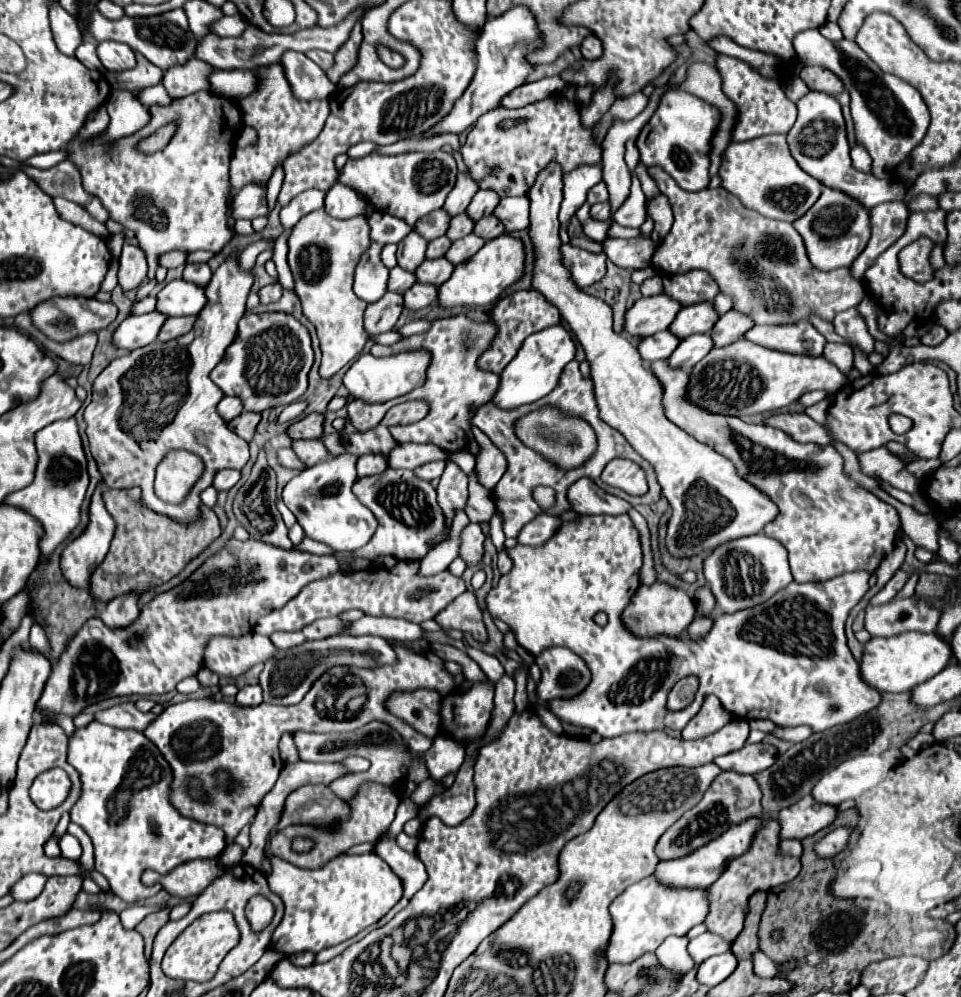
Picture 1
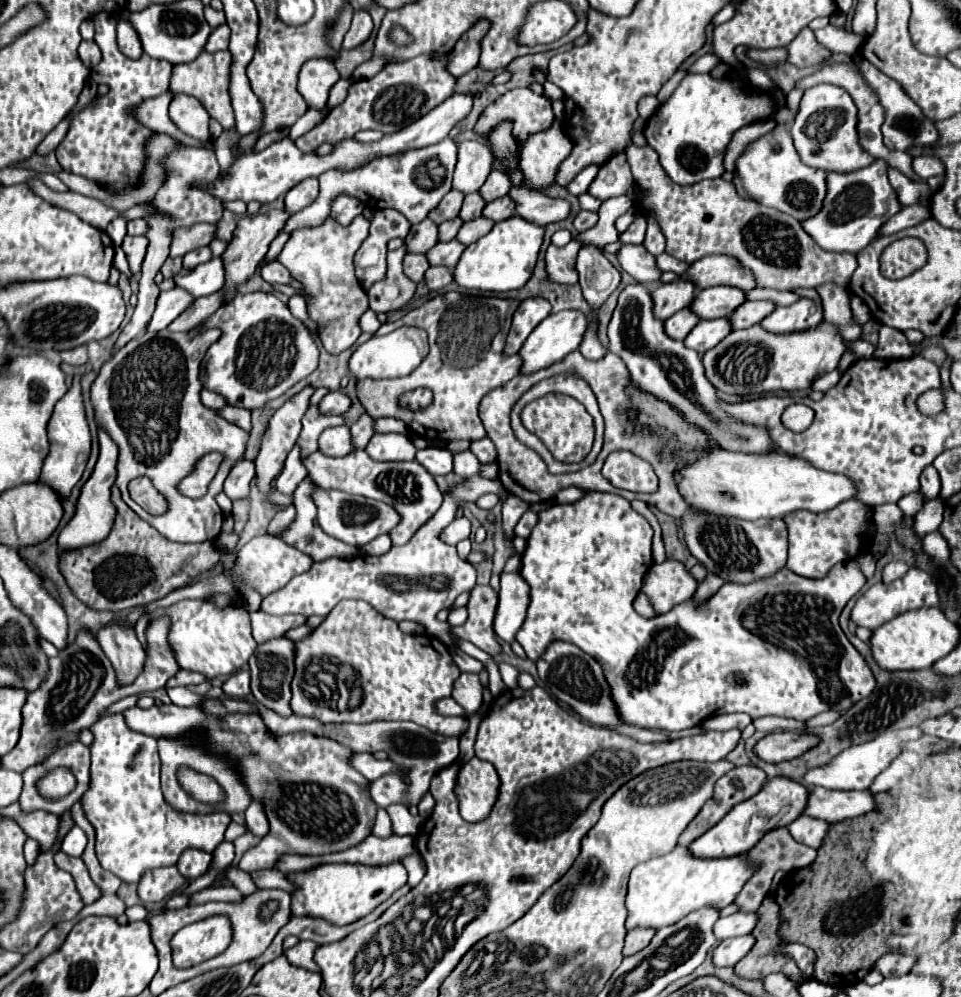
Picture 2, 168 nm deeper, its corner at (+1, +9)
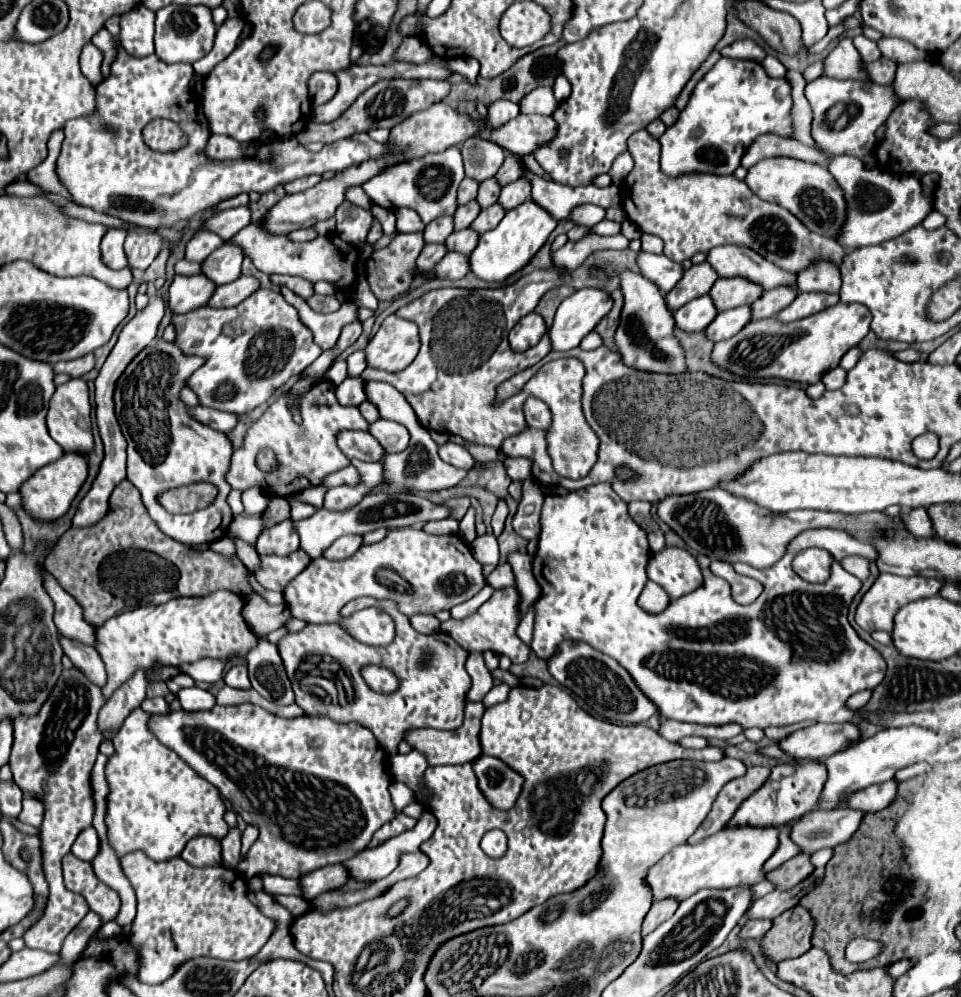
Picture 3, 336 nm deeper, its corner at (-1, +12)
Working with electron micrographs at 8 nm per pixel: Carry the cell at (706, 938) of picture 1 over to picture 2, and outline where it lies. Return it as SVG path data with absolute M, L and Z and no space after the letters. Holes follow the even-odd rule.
M757 911L751 913L733 913L729 917L721 917L715 923L715 937L719 941L737 937L737 935L747 935L753 931L753 925L757 925Z

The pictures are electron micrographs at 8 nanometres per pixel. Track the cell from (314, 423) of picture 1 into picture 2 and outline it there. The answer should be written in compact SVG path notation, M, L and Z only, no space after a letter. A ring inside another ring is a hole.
M343 391L327 393L319 403L319 409L325 415L343 415L349 411L349 407L351 407L351 397Z

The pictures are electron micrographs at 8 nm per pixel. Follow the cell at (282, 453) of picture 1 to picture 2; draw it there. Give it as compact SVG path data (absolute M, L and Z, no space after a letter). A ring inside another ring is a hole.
M355 451L347 457L327 457L323 453L313 453L303 461L303 465L307 467L313 481L323 489L337 489L351 495L373 497L393 505L401 515L399 527L391 531L393 545L407 543L413 537L413 533L437 511L437 501L443 501L443 495L435 479L417 461L381 463L369 459L365 451Z

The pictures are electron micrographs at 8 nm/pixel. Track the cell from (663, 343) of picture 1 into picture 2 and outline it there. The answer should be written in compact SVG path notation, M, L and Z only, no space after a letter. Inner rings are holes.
M687 307L687 309L683 309L683 311L677 311L673 317L669 317L669 319L665 321L665 331L667 331L667 335L669 335L671 339L683 341L683 339L689 335L689 331L691 331L699 321L701 321L701 319Z

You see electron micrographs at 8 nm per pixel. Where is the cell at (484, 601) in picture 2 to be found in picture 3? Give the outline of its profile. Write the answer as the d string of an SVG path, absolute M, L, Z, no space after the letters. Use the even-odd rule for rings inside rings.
M501 588L501 590L495 590L493 596L479 606L479 610L463 620L455 620L449 618L447 621L441 622L440 631L449 634L463 650L467 652L485 652L485 650L491 650L495 654L501 654L501 656L509 656L513 662L525 662L527 656L529 656L529 646L525 646L517 634L515 634L515 628L519 624L519 616L515 612L515 600L517 600L517 592L515 588Z

